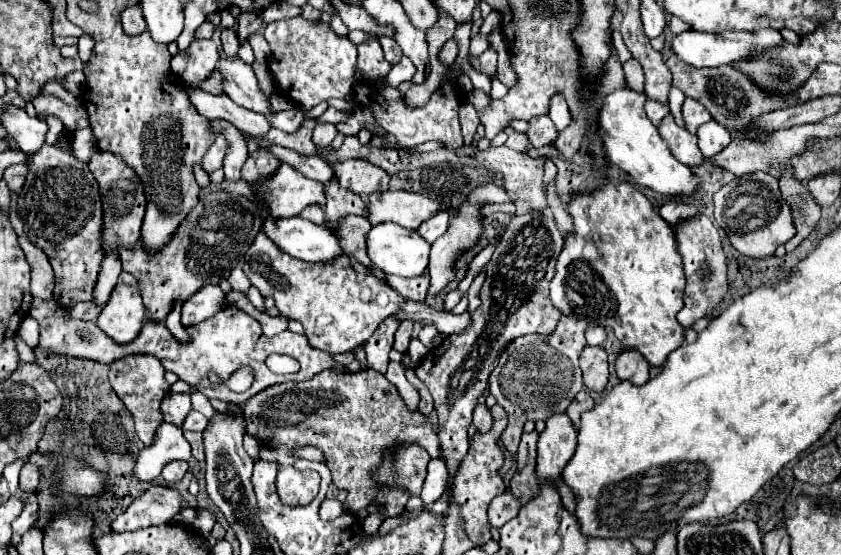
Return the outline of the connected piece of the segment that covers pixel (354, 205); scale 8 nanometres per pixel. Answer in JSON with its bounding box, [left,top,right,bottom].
[324,174,366,228]

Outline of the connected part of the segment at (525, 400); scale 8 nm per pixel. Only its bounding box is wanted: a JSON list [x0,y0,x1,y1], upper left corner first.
[490,316,586,454]

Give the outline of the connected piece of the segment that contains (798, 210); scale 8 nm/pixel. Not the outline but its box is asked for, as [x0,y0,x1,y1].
[778,170,820,252]

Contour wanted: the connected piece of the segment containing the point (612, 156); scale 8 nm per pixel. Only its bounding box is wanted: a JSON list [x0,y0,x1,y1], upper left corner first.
[598,88,698,196]

